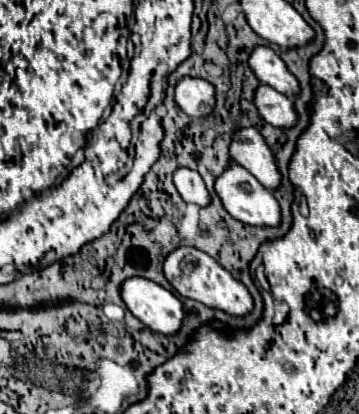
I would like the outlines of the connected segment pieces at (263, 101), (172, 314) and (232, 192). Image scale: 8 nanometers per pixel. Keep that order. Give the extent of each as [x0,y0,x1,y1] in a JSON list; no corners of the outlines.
[[253,85,297,127],[121,277,185,335],[215,161,281,225]]

